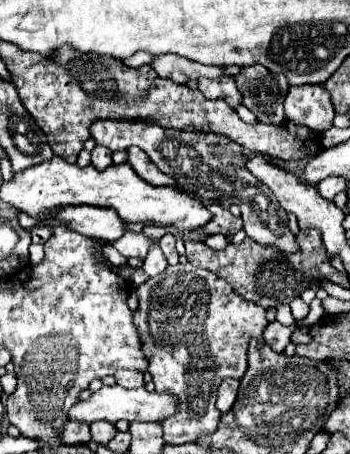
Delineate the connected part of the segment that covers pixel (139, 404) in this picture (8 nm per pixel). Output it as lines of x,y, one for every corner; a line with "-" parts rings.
103,386
99,392
95,392
89,400
85,402
77,402
71,410
69,410
69,418
73,420
83,420
87,424
95,422
95,420
107,420
111,424
115,424
117,420
127,420
127,422
161,422
167,416
173,416
177,412
179,400
177,396
173,396
171,392
149,392
147,388
133,388
127,390
123,386

